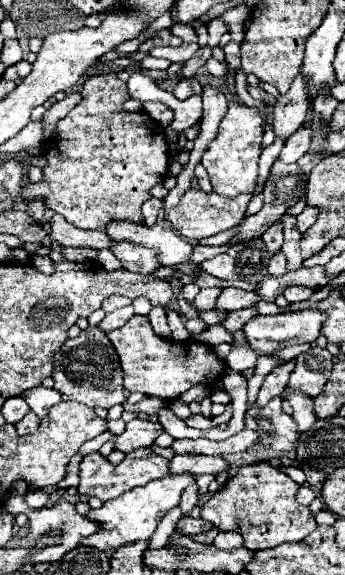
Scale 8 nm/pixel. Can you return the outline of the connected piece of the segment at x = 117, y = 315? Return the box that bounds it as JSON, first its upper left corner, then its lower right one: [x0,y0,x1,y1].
[98,305,134,333]

